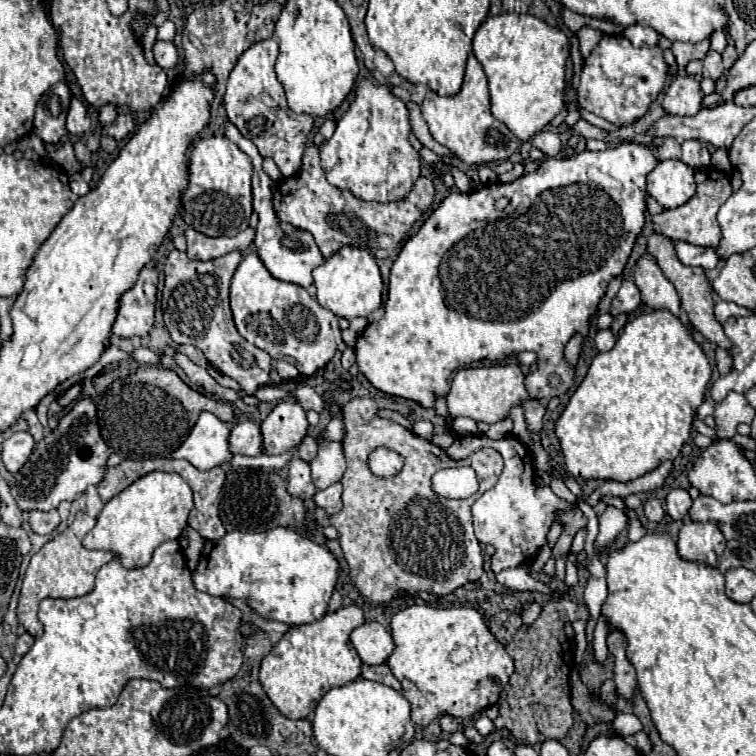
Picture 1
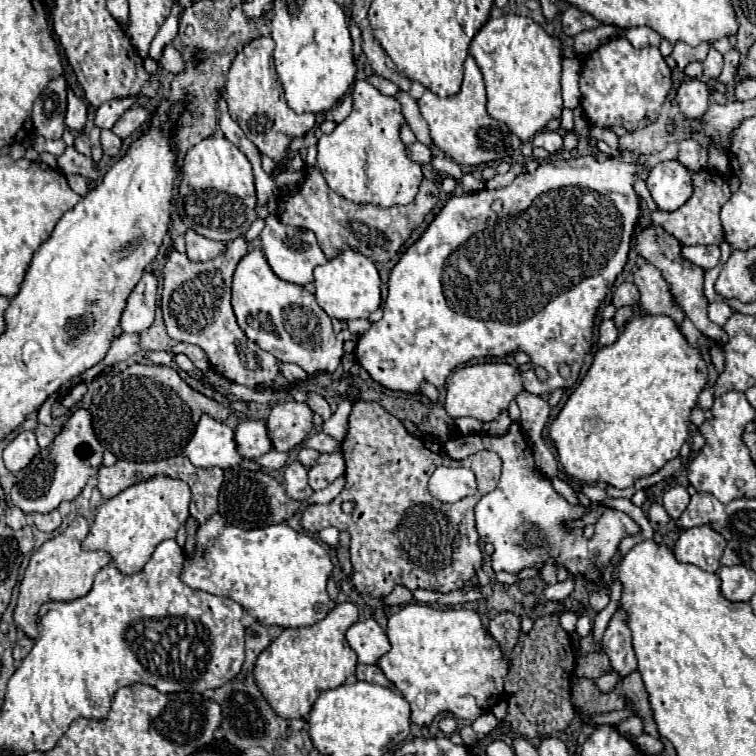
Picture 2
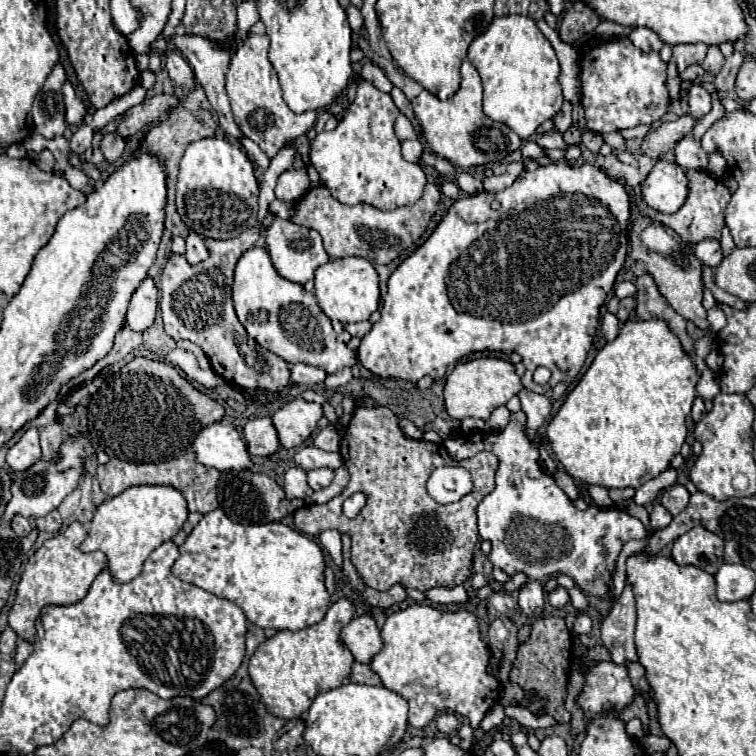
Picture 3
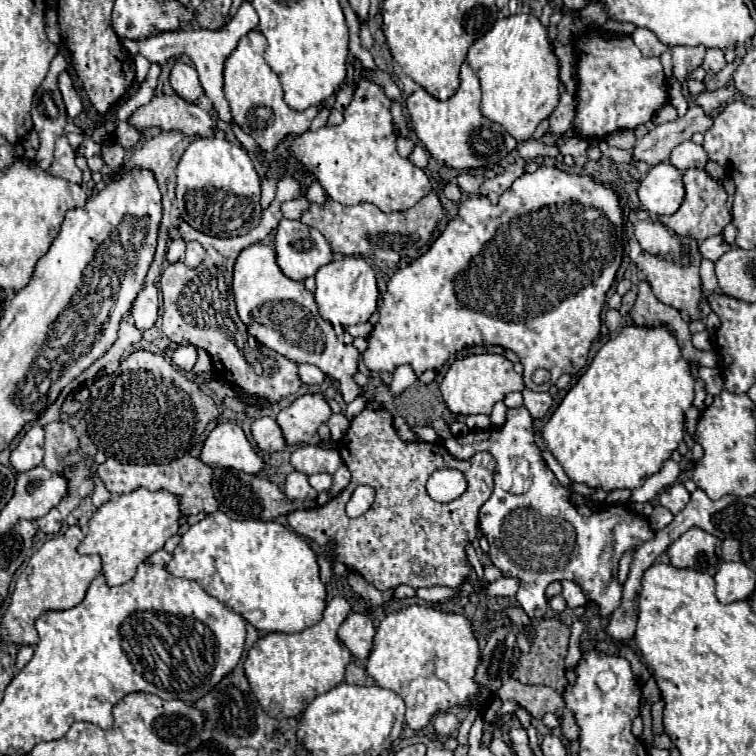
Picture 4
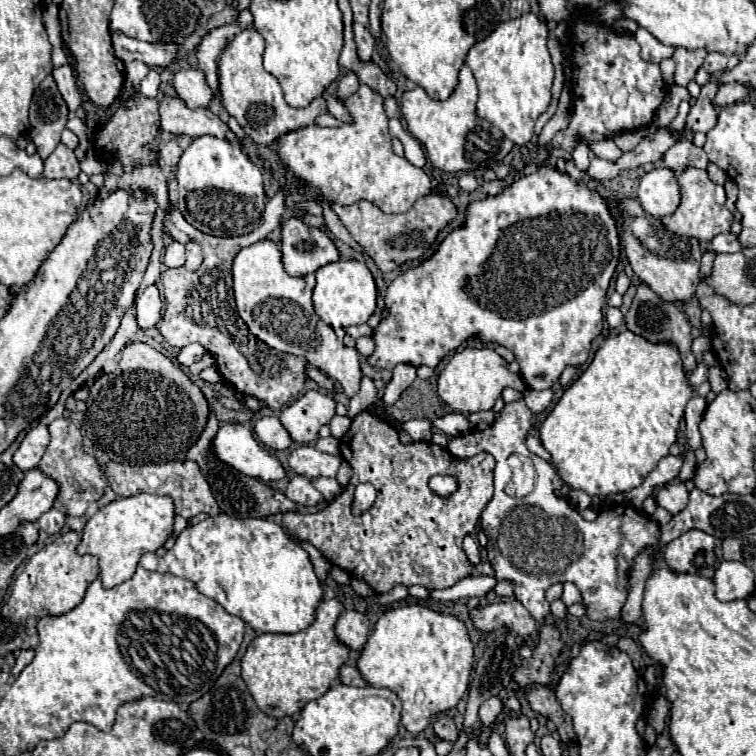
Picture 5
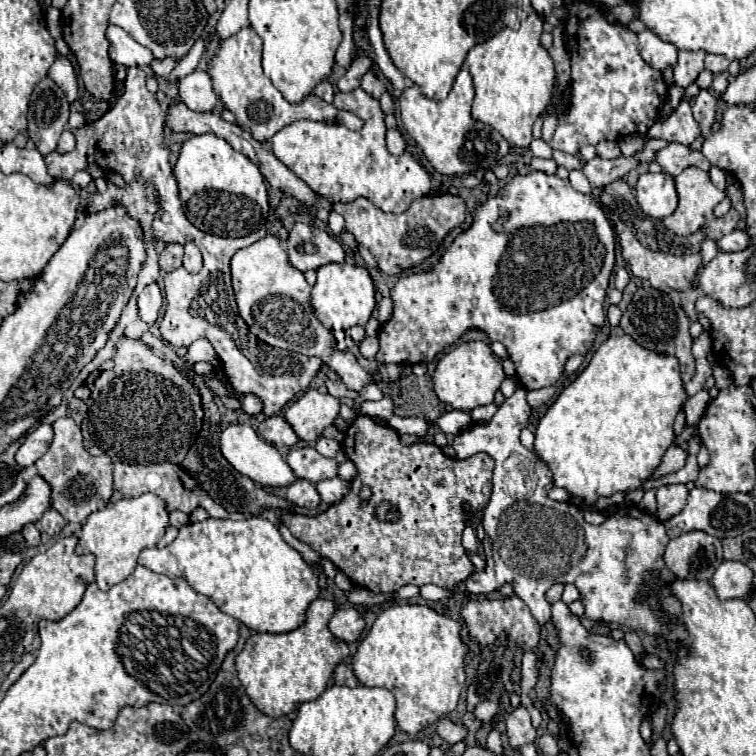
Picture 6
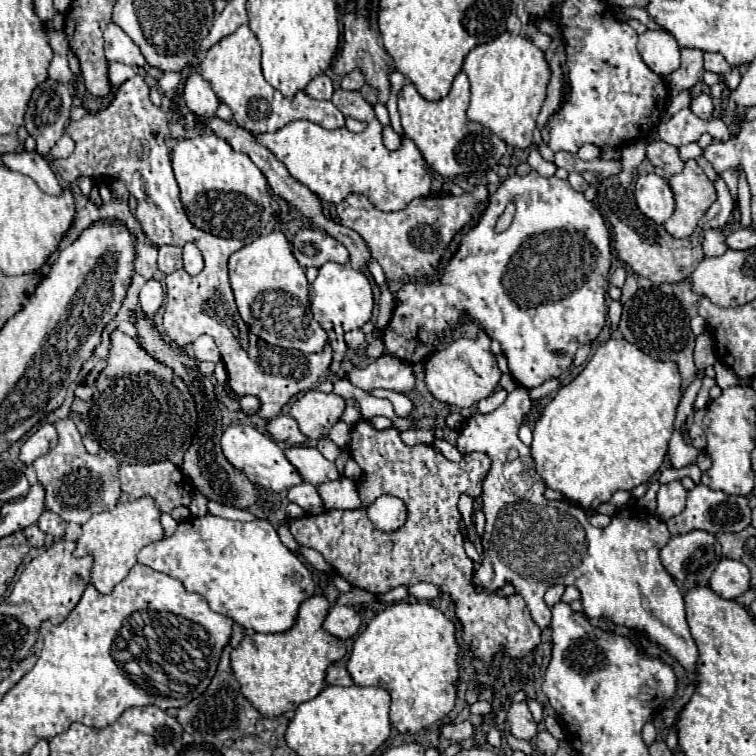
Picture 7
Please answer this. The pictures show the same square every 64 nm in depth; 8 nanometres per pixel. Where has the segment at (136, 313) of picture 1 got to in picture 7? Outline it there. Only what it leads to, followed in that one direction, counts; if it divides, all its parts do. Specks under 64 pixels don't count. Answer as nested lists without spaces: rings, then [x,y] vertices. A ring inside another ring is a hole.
[[[158,280],[146,282],[144,288],[140,290],[140,308],[144,310],[146,318],[154,318],[154,314],[162,306],[162,300],[164,300],[164,292]]]

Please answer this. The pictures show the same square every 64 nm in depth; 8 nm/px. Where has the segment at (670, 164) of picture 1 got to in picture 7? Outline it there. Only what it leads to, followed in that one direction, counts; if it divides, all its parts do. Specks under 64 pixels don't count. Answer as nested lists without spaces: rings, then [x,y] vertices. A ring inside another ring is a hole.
[[[642,174],[634,184],[634,196],[640,212],[650,220],[664,224],[674,212],[674,192],[668,178],[658,174]]]

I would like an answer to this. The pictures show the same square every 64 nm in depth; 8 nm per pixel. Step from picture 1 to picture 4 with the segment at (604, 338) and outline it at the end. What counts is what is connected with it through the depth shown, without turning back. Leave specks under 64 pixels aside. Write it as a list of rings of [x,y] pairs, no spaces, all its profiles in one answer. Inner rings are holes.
[[[606,310],[606,318],[604,318],[604,322],[606,322],[606,328],[610,330],[610,334],[614,336],[616,334],[616,330],[620,328],[620,322],[622,322],[622,316],[618,314],[618,310]]]

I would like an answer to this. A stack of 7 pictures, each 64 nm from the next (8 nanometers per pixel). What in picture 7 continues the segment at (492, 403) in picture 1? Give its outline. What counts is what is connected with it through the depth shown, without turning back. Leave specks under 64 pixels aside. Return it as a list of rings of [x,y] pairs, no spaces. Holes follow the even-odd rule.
[[[486,334],[478,336],[476,340],[458,338],[452,344],[448,344],[442,350],[436,350],[424,364],[426,368],[426,386],[434,394],[436,400],[458,406],[458,408],[470,408],[476,406],[480,400],[494,394],[498,382],[500,382],[500,368],[496,364],[494,354],[490,352],[490,338]]]

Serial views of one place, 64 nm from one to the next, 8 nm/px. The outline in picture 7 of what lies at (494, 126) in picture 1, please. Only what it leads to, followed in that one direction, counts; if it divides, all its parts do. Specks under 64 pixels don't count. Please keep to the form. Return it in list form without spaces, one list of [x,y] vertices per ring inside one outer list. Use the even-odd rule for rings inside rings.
[[[462,70],[450,88],[450,94],[438,102],[430,102],[418,94],[412,84],[406,84],[398,96],[398,112],[404,128],[404,136],[410,138],[422,152],[426,164],[442,176],[470,176],[494,168],[506,152],[506,142],[492,130],[486,130],[478,122],[466,118],[470,104],[470,82]]]

